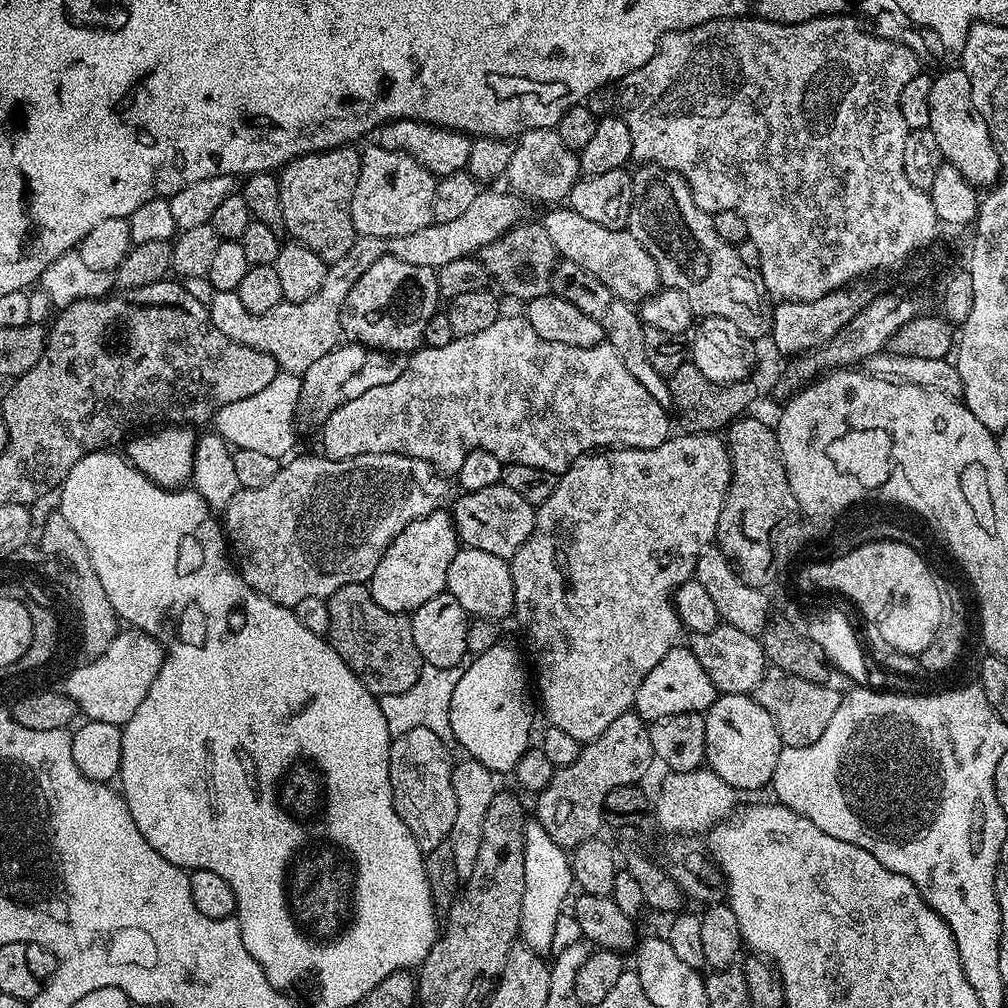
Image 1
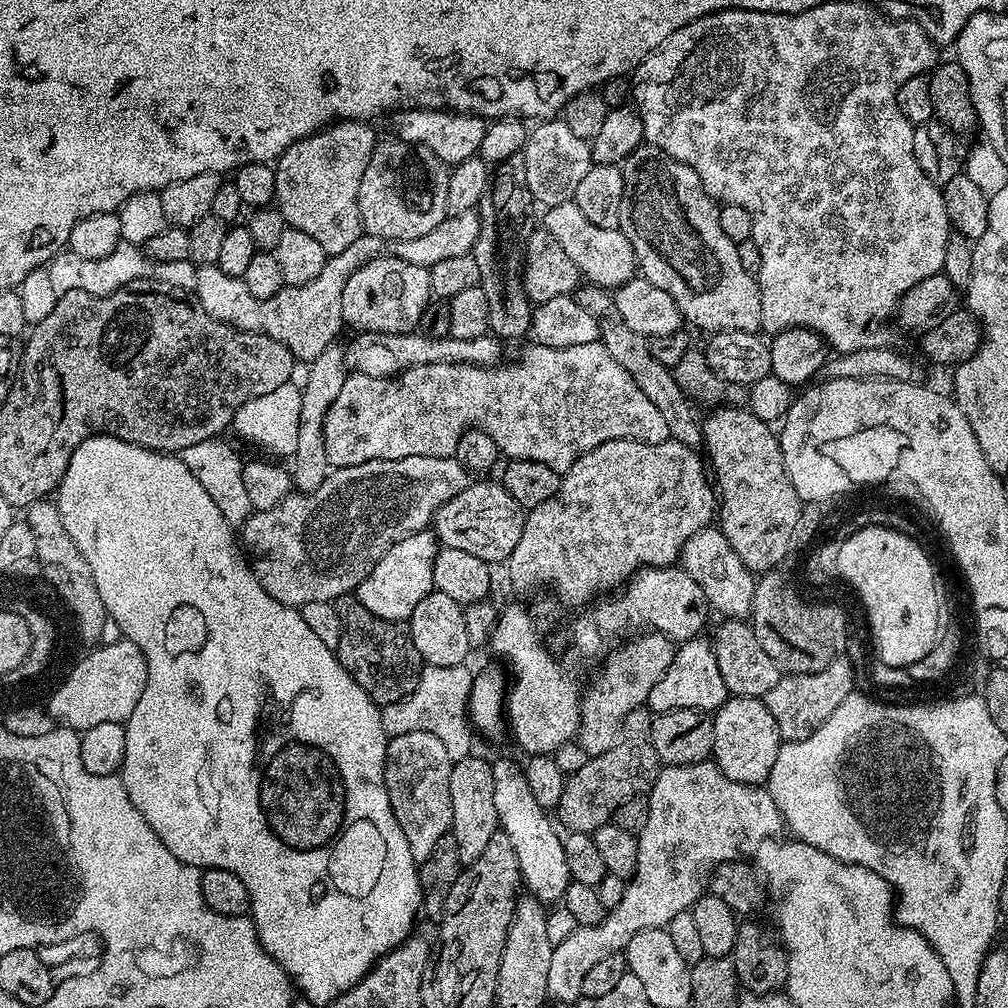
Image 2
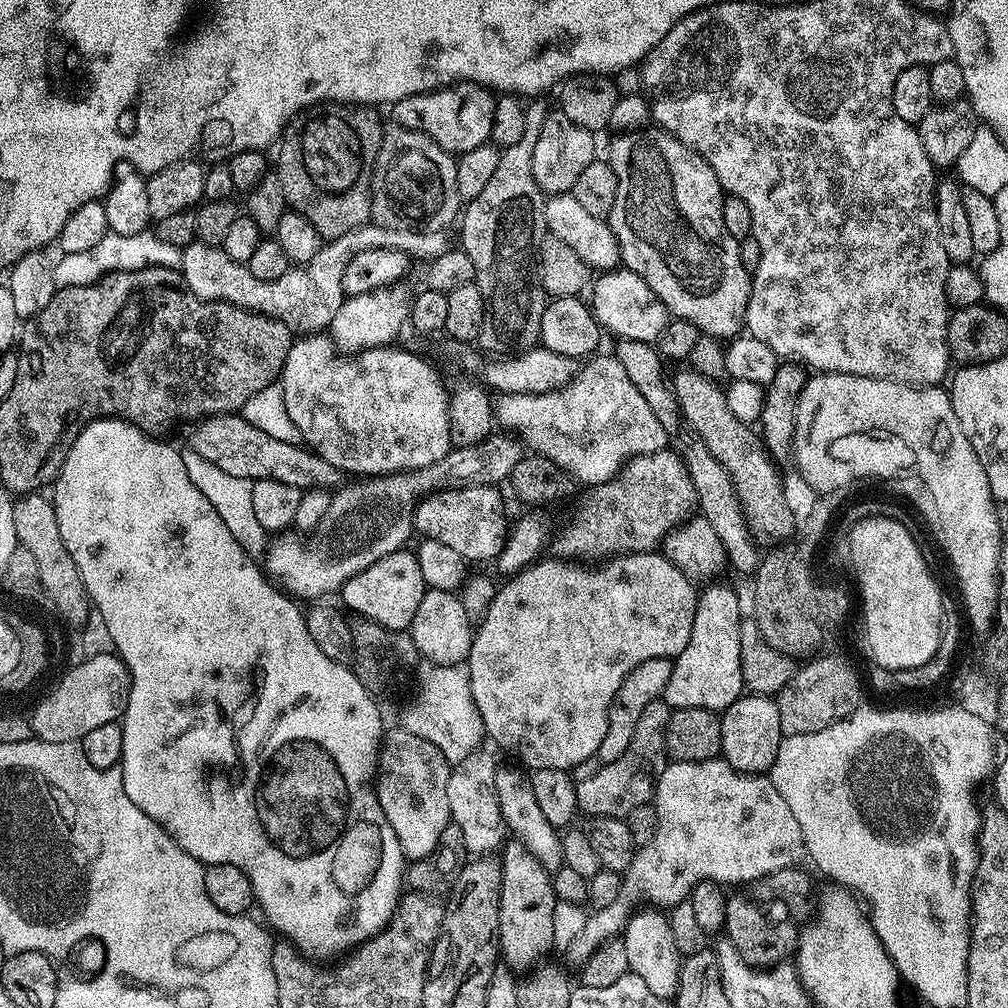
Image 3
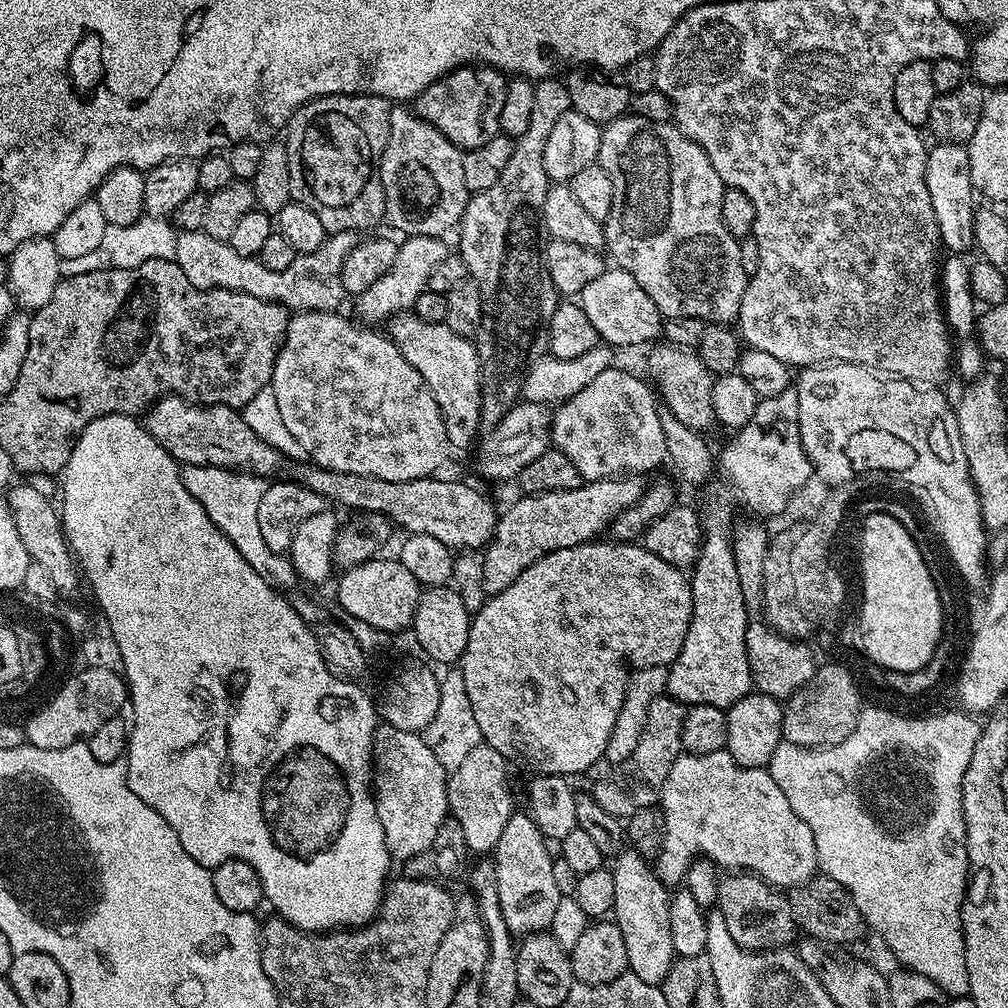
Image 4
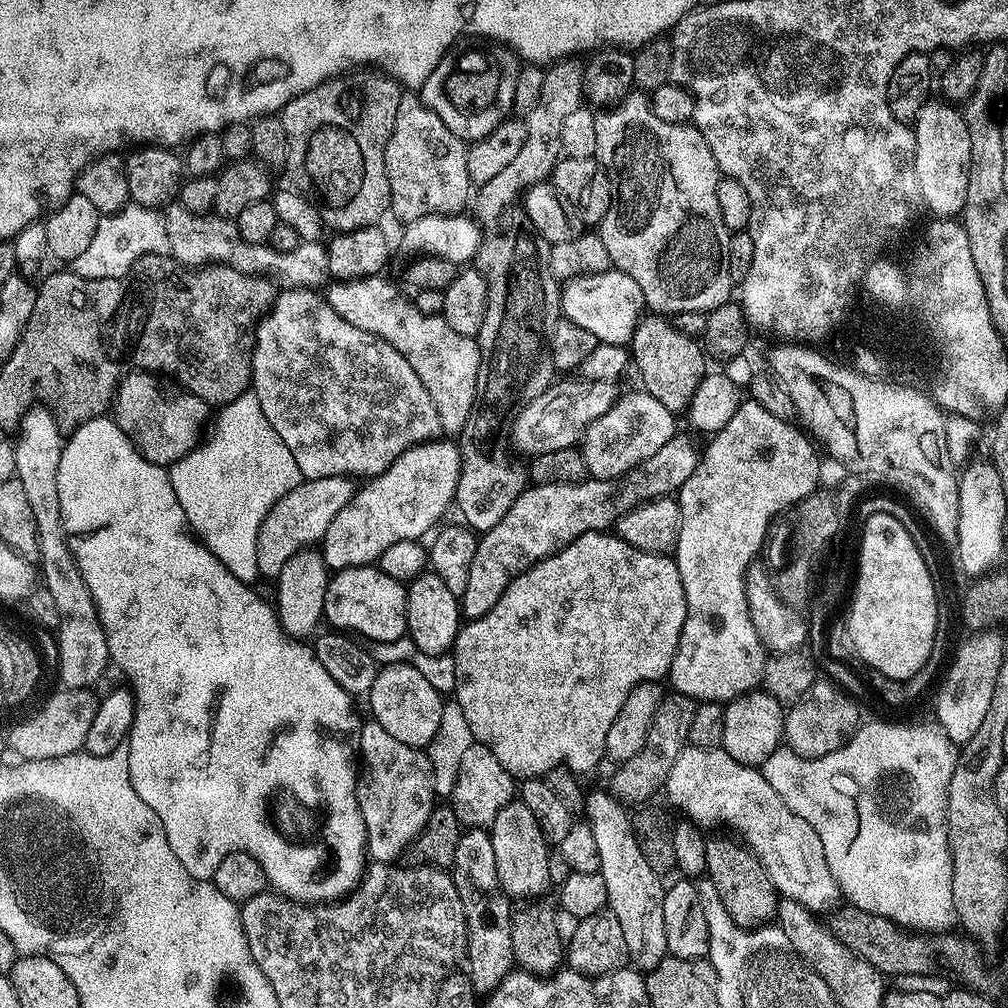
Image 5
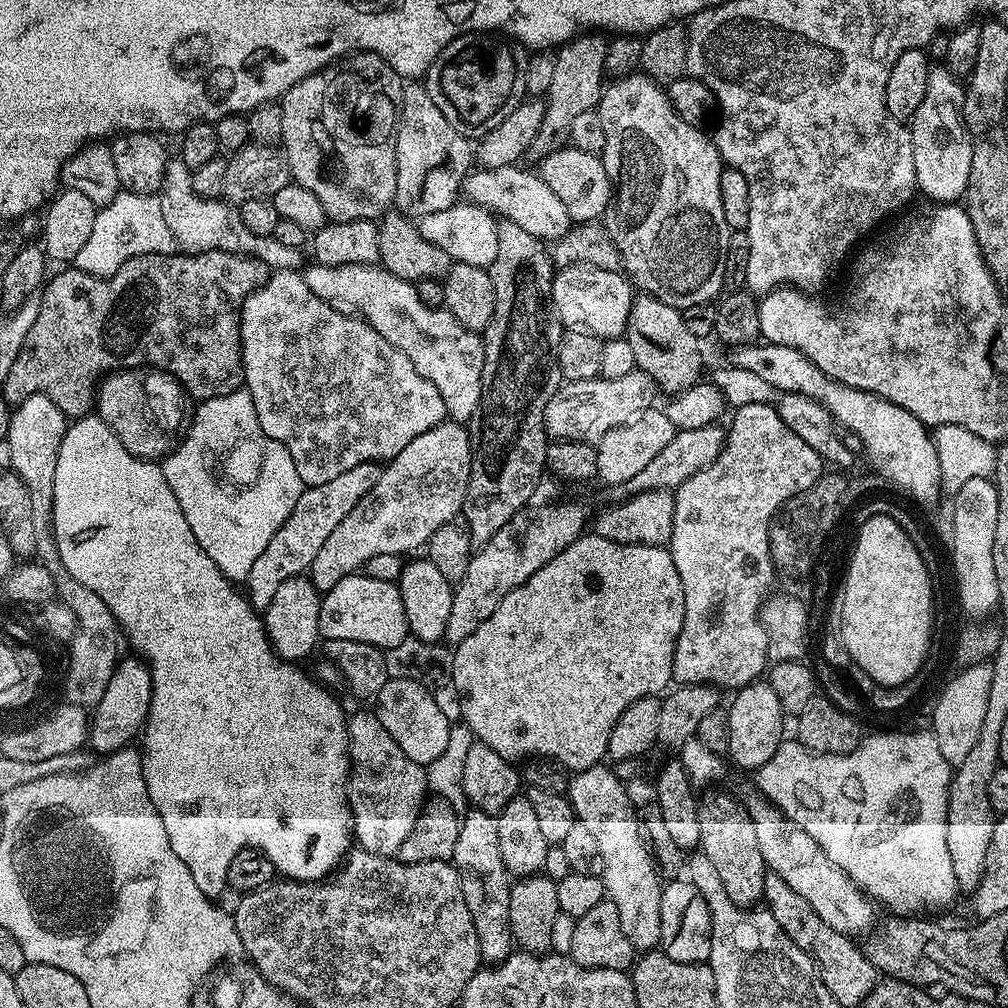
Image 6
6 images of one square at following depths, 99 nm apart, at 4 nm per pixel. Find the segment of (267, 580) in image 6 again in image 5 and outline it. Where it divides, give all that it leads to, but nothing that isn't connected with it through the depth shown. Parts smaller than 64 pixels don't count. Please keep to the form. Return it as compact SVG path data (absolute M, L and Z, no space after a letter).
M327 476L317 480L301 479L294 490L290 490L266 514L262 526L258 530L257 554L260 576L275 578L280 575L282 566L290 562L290 558L301 548L323 541L330 522L334 522L334 514L350 502L354 484L346 476Z

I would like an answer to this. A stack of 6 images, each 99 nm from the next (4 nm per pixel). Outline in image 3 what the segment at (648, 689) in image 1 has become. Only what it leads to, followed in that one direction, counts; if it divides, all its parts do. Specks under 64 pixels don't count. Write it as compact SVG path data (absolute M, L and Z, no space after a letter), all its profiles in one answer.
M716 586L705 587L697 595L690 642L672 660L670 682L662 698L673 710L701 708L720 714L746 692L740 662L740 600L732 588L712 587Z

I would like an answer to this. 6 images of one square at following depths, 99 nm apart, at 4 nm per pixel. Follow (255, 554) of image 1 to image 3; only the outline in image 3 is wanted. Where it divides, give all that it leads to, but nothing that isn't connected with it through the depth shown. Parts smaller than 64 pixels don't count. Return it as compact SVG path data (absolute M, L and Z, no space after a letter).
M493 434L474 446L453 447L446 458L430 466L353 479L353 484L344 489L341 487L333 495L327 512L307 534L284 530L273 535L263 553L262 567L293 598L306 600L304 602L328 598L331 592L339 593L354 574L374 566L378 558L386 558L386 554L399 552L407 545L404 543L414 536L416 505L423 497L445 488L503 485L503 480L505 483L511 477L514 466L518 466L521 455L522 445L517 437Z

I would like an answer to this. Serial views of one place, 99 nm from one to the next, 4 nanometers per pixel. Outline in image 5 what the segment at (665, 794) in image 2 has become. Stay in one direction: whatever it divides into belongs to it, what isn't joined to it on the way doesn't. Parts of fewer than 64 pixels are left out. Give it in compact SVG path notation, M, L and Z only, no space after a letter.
M688 744L674 758L674 766L670 766L667 792L669 802L681 808L688 815L685 817L701 829L729 828L737 832L732 834L752 849L783 899L798 902L813 914L827 913L841 899L836 879L830 874L830 866L826 866L822 838L818 838L806 818L798 818L782 802L778 790L766 782L759 767L730 758L722 746L703 748Z

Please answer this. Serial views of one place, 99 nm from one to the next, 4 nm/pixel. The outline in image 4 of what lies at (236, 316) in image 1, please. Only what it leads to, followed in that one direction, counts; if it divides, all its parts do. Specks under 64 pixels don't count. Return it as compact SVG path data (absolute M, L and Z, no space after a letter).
M203 230L180 232L176 238L176 265L199 288L225 288L238 290L242 294L254 294L270 302L284 304L296 312L330 312L339 309L340 299L346 293L342 282L342 262L346 254L354 250L358 236L355 232L334 232L329 234L313 252L301 252L286 266L286 270L266 270L254 256L243 256L230 247L227 240L219 240Z

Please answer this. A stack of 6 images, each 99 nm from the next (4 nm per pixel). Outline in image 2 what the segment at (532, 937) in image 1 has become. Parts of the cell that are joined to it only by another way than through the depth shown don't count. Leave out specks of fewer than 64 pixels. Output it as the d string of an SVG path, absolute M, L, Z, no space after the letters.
M500 758L492 763L491 773L493 775L494 808L499 816L499 827L505 832L510 842L513 843L514 852L518 854L521 881L525 889L537 900L544 904L563 899L566 886L572 879L569 874L569 866L566 861L563 837L557 834L551 820L548 818L547 809L539 806L535 801L534 794L531 793L530 786L527 785L525 772L521 763L516 764L510 758Z

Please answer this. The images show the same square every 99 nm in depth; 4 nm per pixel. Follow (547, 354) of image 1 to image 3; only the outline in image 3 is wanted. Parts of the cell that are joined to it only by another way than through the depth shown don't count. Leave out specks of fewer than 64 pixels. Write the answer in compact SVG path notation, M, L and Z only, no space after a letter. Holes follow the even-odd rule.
M308 334L297 339L292 345L290 354L286 358L286 366L278 381L284 389L286 398L286 410L290 413L290 418L298 426L300 439L311 451L317 452L330 466L336 468L337 473L353 472L351 475L356 478L367 478L369 476L385 476L390 472L409 472L414 468L430 466L452 451L454 445L450 438L450 418L448 417L448 401L450 399L449 389L444 389L444 384L440 381L440 376L423 360L420 356L415 356L412 352L407 352L404 348L397 346L385 346L382 348L367 348L364 352L357 352L347 358L341 358L336 348L333 347L331 339L324 334ZM596 354L587 361L588 364L579 369L575 376L552 391L542 393L507 393L501 395L494 404L494 420L500 424L505 433L517 437L529 453L550 458L550 462L558 462L562 470L566 470L573 480L584 486L604 484L633 456L663 452L670 441L666 430L662 430L662 422L654 418L654 410L642 394L638 394L638 386L630 382L626 370L617 362L615 355L600 356Z

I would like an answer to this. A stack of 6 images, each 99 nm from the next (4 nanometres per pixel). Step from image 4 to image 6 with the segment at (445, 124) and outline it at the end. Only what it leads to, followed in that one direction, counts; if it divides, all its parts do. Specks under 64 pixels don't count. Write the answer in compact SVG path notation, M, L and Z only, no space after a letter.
M469 32L454 38L440 51L436 61L427 70L426 87L430 98L434 98L434 106L438 106L442 114L446 114L446 122L450 122L454 130L469 138L482 137L490 130L494 130L494 126L501 124L528 96L526 70L529 55L529 49L519 40L501 38L496 34Z

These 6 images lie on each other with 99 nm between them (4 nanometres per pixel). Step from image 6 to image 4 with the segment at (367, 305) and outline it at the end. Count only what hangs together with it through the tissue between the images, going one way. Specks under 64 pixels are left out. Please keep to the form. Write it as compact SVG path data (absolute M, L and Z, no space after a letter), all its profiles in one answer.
M401 314L392 317L386 324L387 335L398 346L402 358L422 374L434 402L438 402L438 410L442 414L442 422L446 426L446 438L453 449L473 447L474 441L482 432L482 417L480 414L480 402L482 391L480 392L480 372L482 376L482 365L480 353L476 351L476 345L471 339L462 334L454 334L445 324L435 324L434 322L422 322L414 314Z

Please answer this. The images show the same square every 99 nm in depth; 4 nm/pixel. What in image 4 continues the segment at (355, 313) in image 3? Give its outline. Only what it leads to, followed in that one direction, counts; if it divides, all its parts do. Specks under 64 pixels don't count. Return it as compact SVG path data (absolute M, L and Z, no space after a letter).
M409 236L399 241L394 254L394 266L374 282L365 292L355 297L356 312L361 316L363 323L368 326L376 326L376 323L387 322L394 316L407 313L414 306L418 294L426 291L430 273L434 266L442 262L450 254L450 248L444 245L445 241L438 236Z

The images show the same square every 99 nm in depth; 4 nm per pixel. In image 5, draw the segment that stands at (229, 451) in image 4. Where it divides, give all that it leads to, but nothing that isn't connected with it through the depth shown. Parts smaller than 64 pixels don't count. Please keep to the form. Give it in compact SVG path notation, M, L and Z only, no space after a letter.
M139 370L129 372L116 390L114 419L147 460L161 466L171 466L193 452L201 443L200 435L204 432L210 406L187 390L181 391L181 396L175 396L174 393L167 392L159 382L161 383L153 373Z

